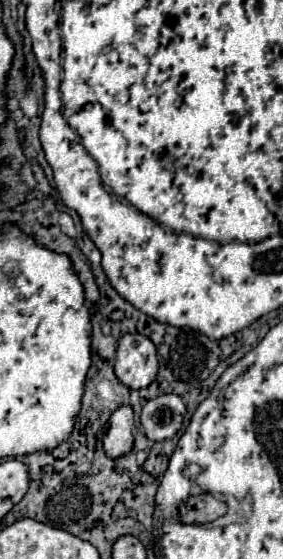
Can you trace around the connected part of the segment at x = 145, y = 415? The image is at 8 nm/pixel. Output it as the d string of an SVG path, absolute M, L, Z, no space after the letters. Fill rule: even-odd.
M163 394L163 396L149 400L143 406L141 424L149 440L161 442L161 440L173 438L181 430L185 414L187 414L187 408L181 396Z

